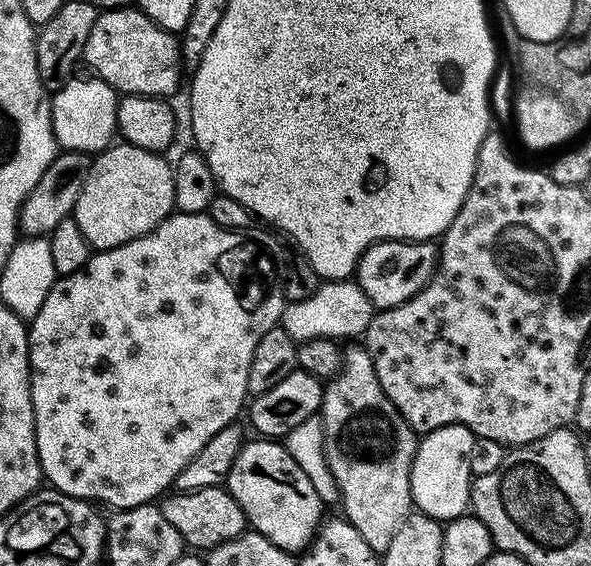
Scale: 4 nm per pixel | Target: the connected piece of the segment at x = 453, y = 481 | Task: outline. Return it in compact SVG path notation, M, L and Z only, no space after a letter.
M446 425L419 437L411 472L411 499L418 512L446 523L468 512L471 500L471 452L477 438L464 425Z

